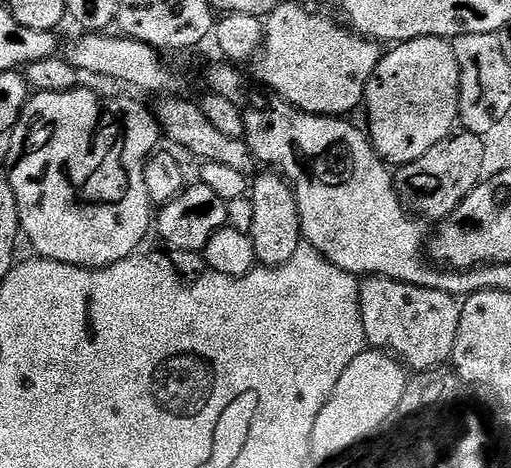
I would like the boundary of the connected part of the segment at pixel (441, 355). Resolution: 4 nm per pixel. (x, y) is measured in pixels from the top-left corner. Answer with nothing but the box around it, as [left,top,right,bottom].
[359,275,461,372]

